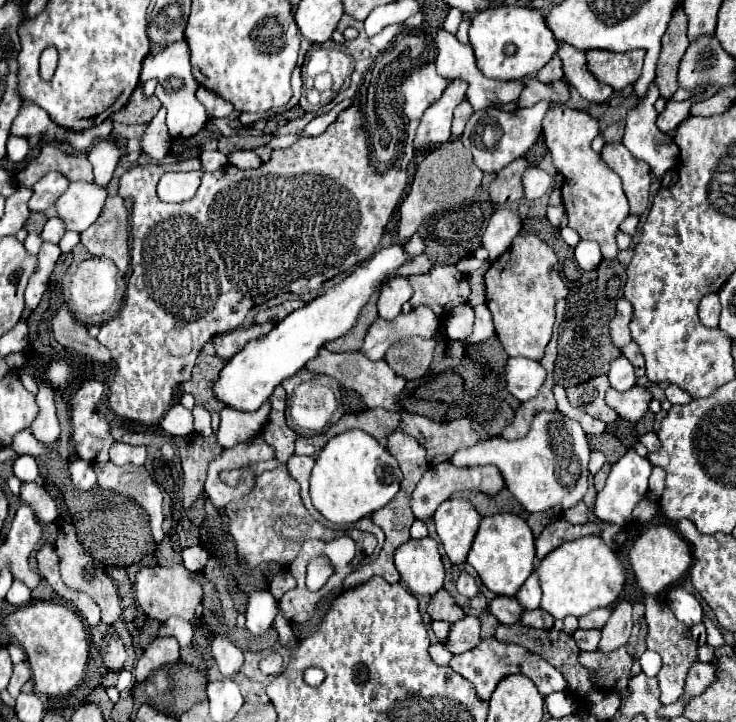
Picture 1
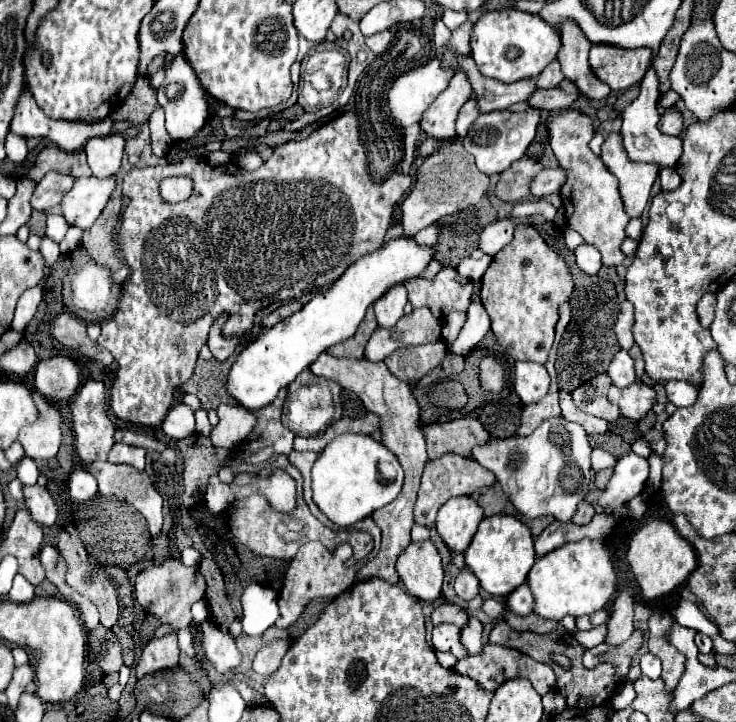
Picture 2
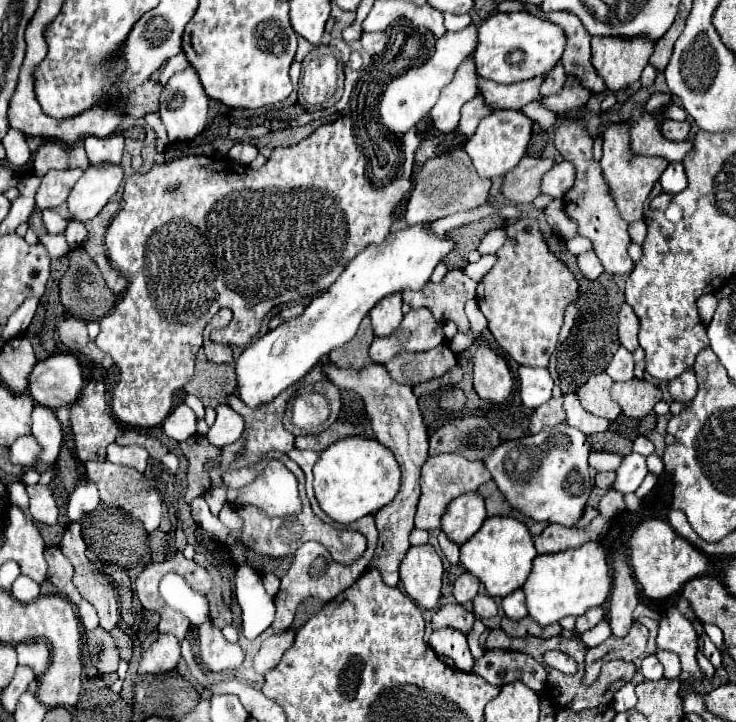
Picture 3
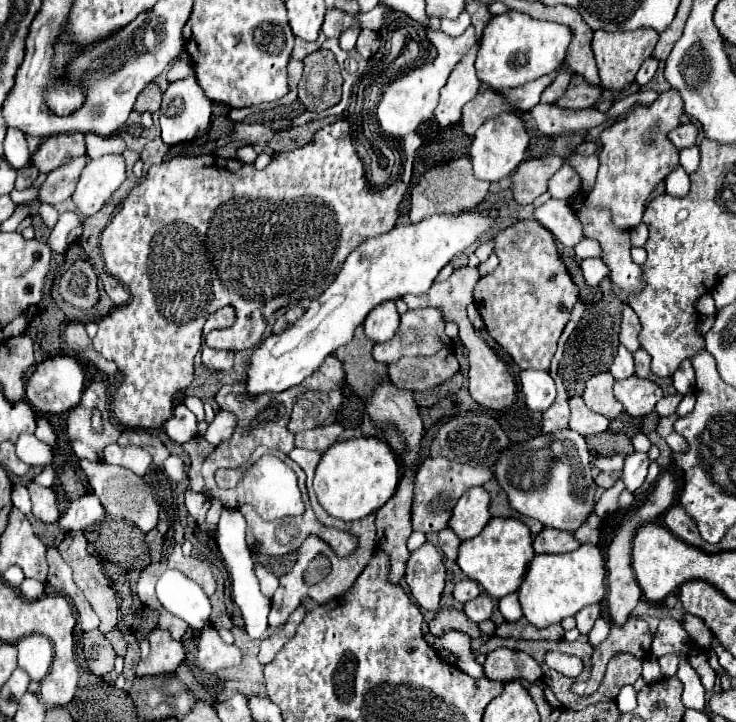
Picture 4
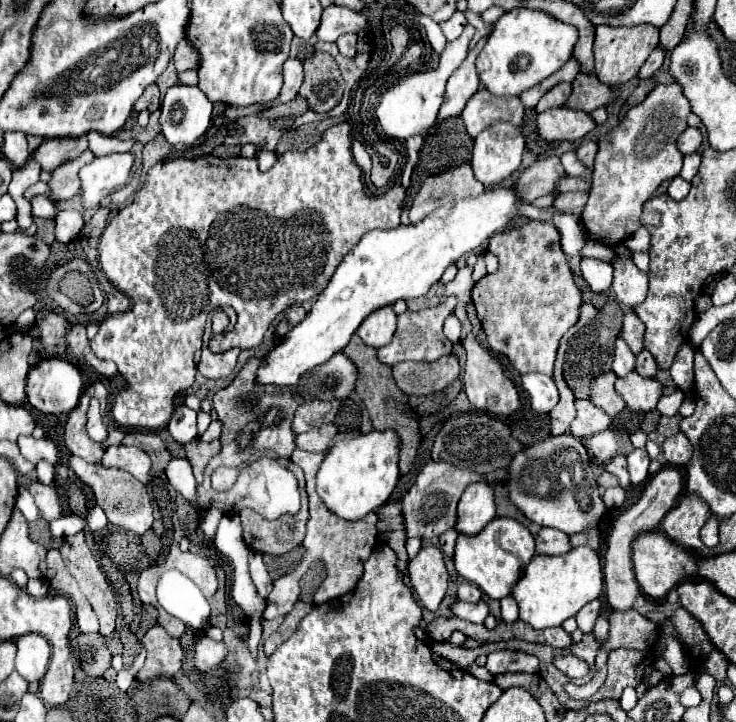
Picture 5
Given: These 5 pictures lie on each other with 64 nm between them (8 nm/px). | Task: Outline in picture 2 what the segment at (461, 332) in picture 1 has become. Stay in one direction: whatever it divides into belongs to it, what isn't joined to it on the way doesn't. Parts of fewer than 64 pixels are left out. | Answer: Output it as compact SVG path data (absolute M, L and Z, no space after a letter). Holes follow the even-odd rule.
M450 312L446 318L444 318L444 324L442 324L442 336L446 342L452 342L456 340L456 336L460 334L462 326L466 324L468 320L468 314L466 312Z

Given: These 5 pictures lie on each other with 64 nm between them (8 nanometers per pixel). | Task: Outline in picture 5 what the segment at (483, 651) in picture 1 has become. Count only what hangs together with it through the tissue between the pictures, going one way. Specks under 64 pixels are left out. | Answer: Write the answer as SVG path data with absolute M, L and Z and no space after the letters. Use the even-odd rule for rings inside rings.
M498 650L488 654L486 670L492 676L508 674L508 672L526 672L536 674L538 672L538 660L532 654L516 652L516 650Z

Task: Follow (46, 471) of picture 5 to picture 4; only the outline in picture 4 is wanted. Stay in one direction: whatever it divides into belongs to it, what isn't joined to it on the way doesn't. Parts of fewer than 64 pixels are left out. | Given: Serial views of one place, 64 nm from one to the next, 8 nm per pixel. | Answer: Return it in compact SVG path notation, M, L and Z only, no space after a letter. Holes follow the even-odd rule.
M46 465L43 470L41 471L34 480L36 480L36 483L46 486L46 487L51 487L53 486L54 479L55 479L55 470L52 465Z

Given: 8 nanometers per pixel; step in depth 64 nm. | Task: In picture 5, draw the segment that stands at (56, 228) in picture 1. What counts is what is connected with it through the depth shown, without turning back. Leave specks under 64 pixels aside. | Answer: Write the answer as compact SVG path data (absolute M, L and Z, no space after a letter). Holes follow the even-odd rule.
M36 196L32 200L32 216L38 216L38 218L46 218L46 220L54 220L56 218L56 208L54 204L46 198L46 196Z

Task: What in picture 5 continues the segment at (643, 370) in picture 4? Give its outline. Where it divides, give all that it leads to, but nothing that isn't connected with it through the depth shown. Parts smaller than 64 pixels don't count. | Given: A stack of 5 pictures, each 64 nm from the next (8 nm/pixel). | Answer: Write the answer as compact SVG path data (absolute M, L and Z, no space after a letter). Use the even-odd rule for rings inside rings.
M642 350L642 352L636 356L636 372L638 372L640 376L652 378L652 372L656 372L656 366L652 366L652 364L656 364L656 362L654 362L654 356L652 356L650 352Z

